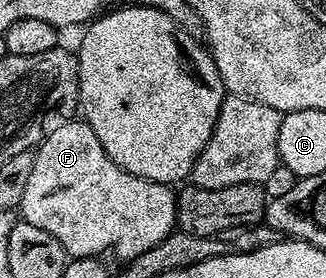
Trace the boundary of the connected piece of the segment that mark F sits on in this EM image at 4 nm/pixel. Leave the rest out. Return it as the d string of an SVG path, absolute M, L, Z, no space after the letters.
M72 121L61 125L61 129L53 129L39 144L33 174L29 176L29 185L25 185L25 197L18 210L23 211L22 222L37 225L37 229L45 229L45 233L57 237L68 256L94 259L112 251L120 261L130 261L165 241L167 235L176 230L176 198L176 192L168 184L142 179L118 167L109 153L101 149L101 141L97 141L97 133L93 133L91 126L85 121Z

